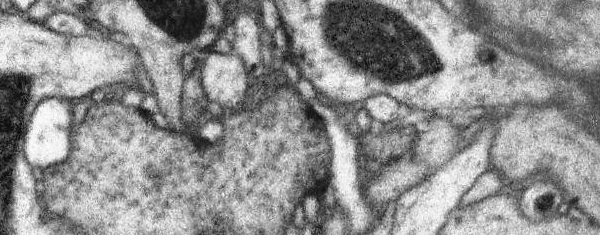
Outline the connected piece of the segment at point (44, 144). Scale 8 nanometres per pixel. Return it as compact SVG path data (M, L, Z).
M51 96L41 100L31 113L27 130L25 130L25 140L23 140L23 154L31 166L41 166L41 170L51 168L55 164L61 164L71 150L71 140L73 134L73 106L75 102L67 98L57 98Z

